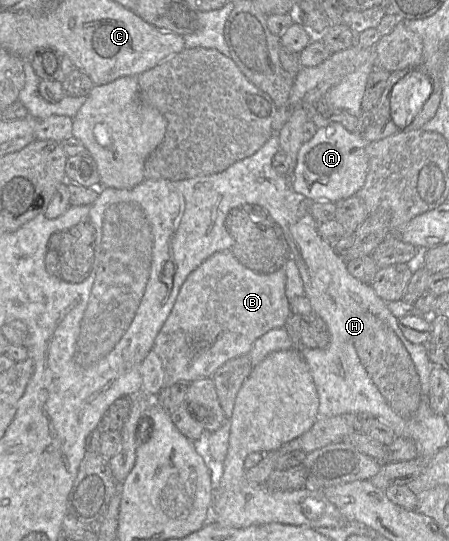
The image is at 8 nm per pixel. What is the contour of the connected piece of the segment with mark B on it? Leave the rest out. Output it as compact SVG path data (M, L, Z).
M230 250L217 252L207 258L187 276L168 318L155 338L153 351L162 361L163 387L212 377L228 360L248 355L254 342L263 334L282 328L291 313L285 284L285 268L271 274L259 274L242 265Z

